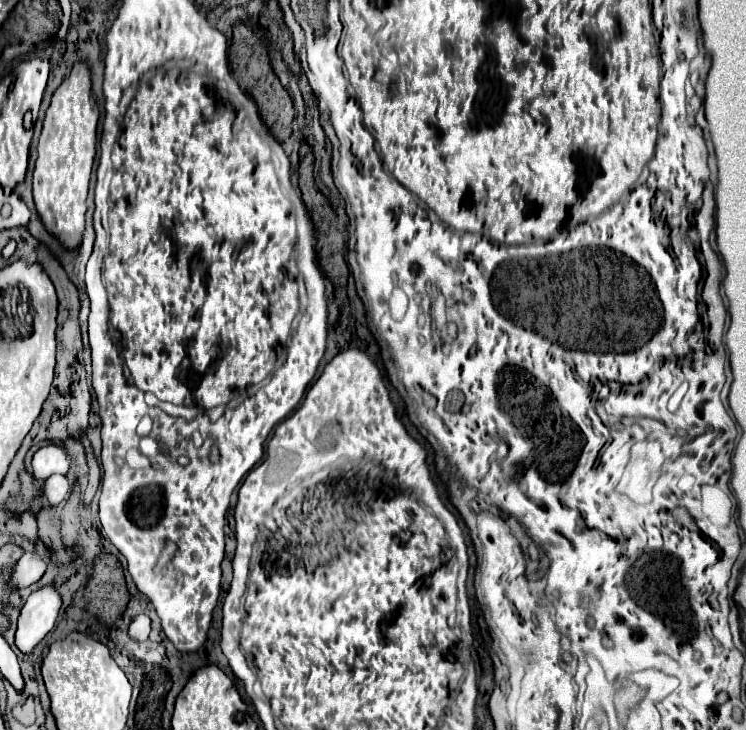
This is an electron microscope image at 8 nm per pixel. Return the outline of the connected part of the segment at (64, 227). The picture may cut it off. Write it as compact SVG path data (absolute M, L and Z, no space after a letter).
M77 61L51 97L33 171L33 199L39 217L47 231L53 233L67 249L81 243L81 233L85 229L85 199L95 161L97 125L99 107L97 97L91 91L91 71L85 61Z

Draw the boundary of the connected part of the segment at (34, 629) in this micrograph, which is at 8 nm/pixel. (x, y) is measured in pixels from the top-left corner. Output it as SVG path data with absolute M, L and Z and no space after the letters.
M43 587L29 595L27 603L21 609L17 633L15 633L15 645L21 653L29 655L43 637L53 629L55 619L61 609L61 597L55 591L55 587Z

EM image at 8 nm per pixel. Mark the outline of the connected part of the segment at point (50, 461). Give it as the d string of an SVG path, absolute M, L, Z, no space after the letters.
M47 445L47 447L41 447L33 455L31 465L33 465L33 479L35 481L45 481L53 473L65 475L69 465L71 465L71 455L67 453L65 447Z

